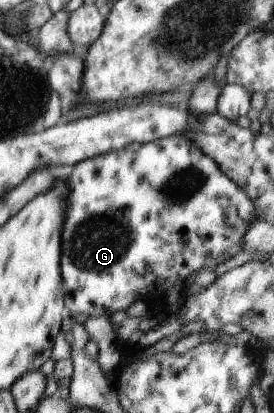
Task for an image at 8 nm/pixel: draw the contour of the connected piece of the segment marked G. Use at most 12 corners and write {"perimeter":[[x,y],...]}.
{"perimeter":[[184,134],[76,163],[67,313],[241,251],[255,204]]}

